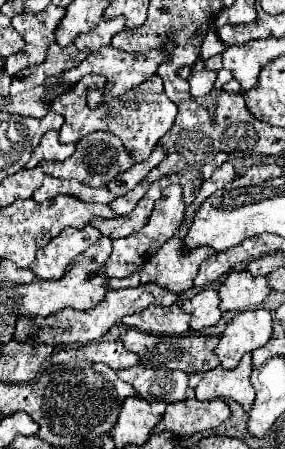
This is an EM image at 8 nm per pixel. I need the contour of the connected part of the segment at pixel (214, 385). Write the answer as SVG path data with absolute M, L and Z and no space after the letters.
M247 353L243 359L241 359L241 363L233 369L233 371L227 371L227 369L223 369L223 367L215 367L215 369L211 369L211 371L207 371L207 373L203 373L203 379L201 379L201 383L195 387L195 397L199 399L199 401L211 401L211 399L217 399L217 397L221 397L221 399L233 399L233 401L237 401L245 411L249 411L251 409L251 405L253 405L253 399L255 399L255 389L253 389L253 385L251 385L251 355Z

